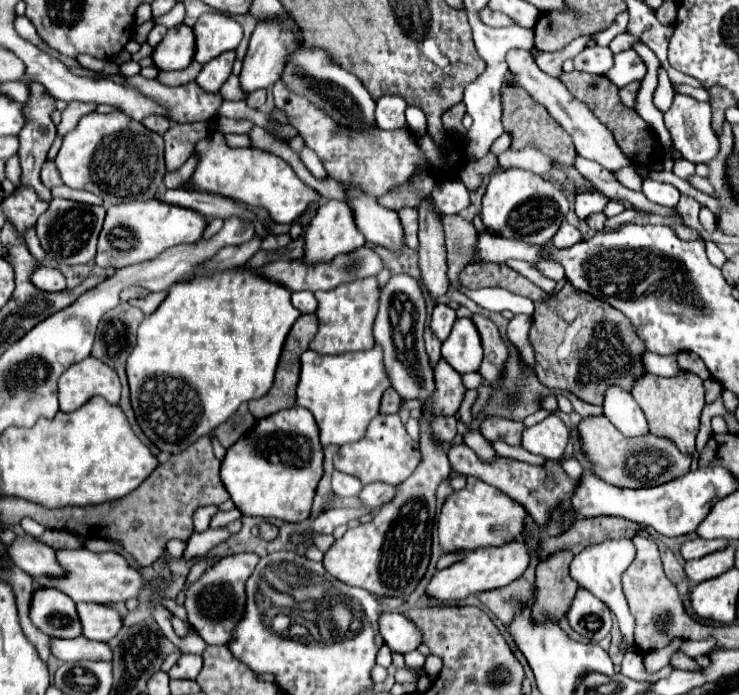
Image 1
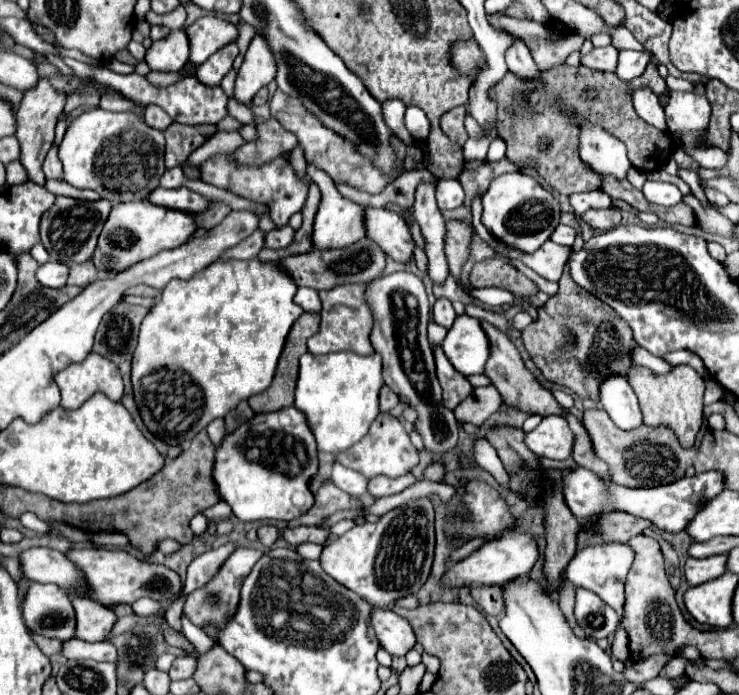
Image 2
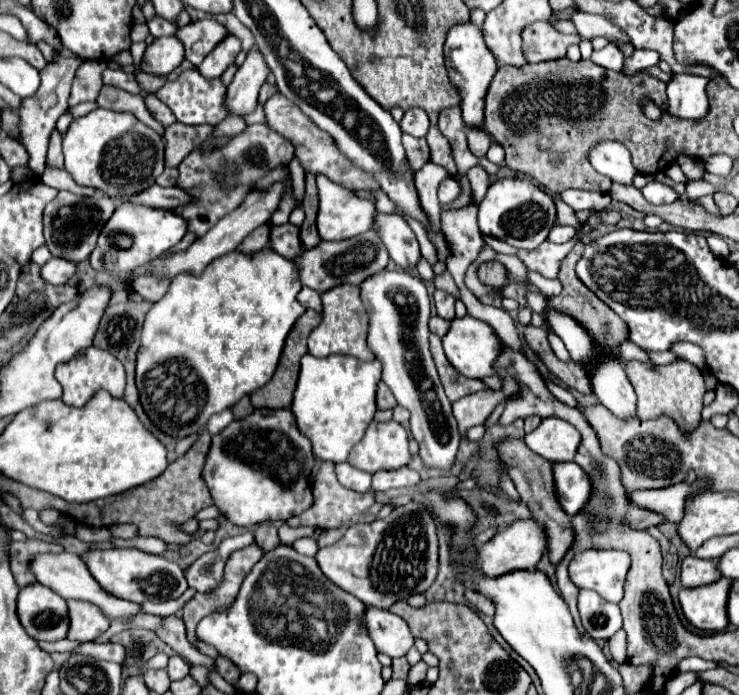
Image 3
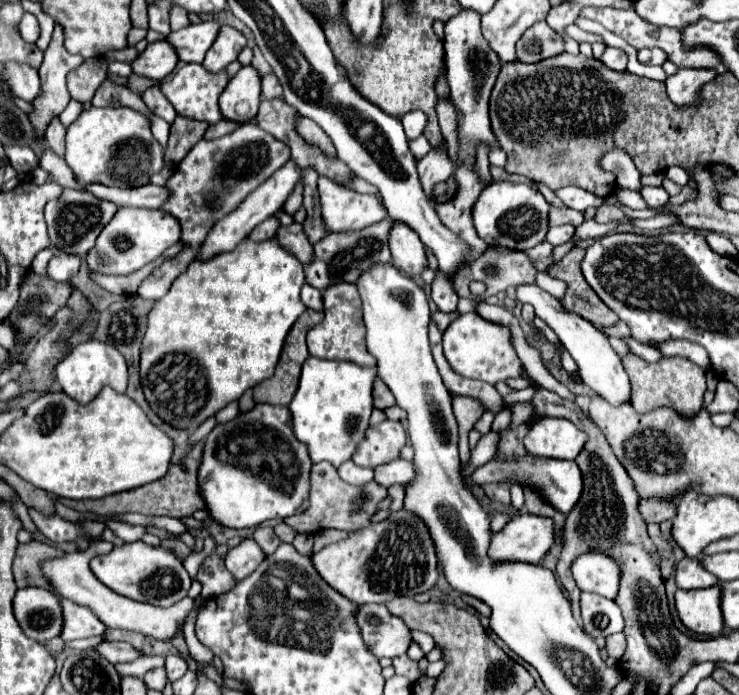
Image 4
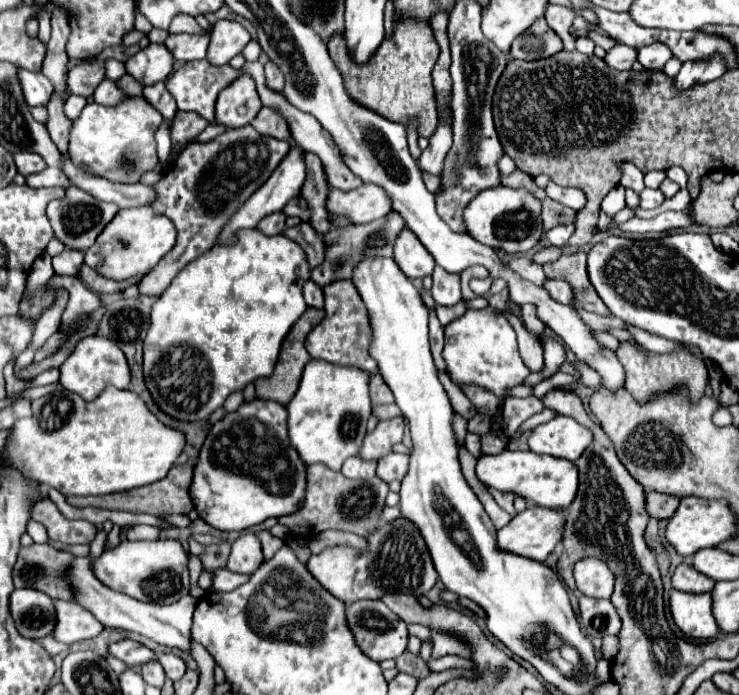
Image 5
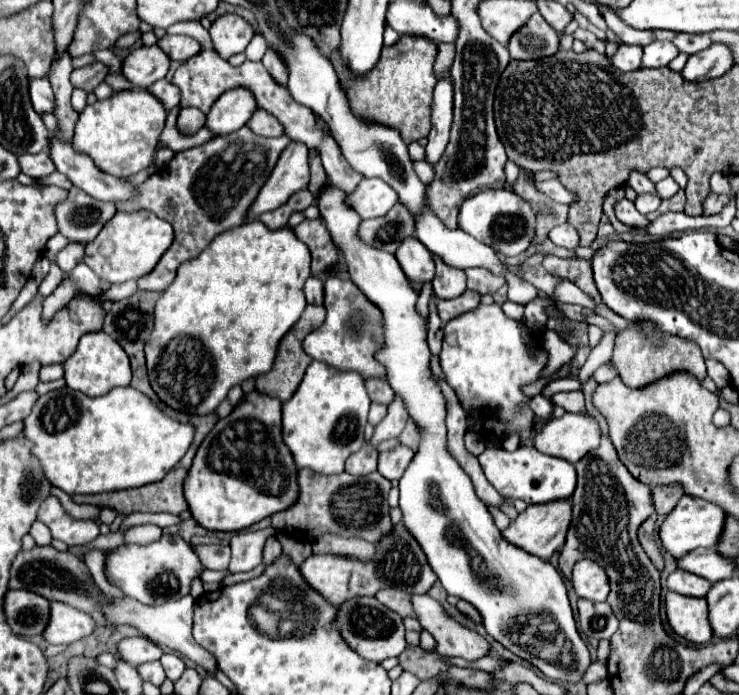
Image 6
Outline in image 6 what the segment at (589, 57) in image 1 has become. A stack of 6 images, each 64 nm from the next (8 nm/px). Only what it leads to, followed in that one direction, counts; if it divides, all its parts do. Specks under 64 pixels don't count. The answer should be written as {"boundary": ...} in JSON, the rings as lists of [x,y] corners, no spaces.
{"boundary":[[[622,44],[618,48],[618,52],[614,54],[614,58],[612,58],[612,64],[618,70],[624,70],[624,72],[640,68],[642,66],[642,46],[626,46],[626,44]]]}

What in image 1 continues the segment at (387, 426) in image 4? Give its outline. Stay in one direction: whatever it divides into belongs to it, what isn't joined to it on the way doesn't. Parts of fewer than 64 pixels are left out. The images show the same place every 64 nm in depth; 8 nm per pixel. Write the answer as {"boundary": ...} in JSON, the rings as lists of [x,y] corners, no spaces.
{"boundary":[[[378,414],[376,420],[368,426],[368,432],[356,444],[340,446],[338,454],[334,456],[334,468],[354,474],[362,480],[362,484],[370,482],[390,482],[400,484],[404,482],[420,464],[422,456],[418,444],[408,436],[404,424],[400,422],[398,414]]]}

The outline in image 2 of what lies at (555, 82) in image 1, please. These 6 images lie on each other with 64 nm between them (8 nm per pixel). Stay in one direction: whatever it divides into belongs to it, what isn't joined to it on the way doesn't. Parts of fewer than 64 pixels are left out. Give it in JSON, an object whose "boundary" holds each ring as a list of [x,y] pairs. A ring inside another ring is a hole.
{"boundary":[[[516,40],[516,44],[512,44],[512,48],[508,48],[504,58],[506,58],[508,70],[514,72],[518,78],[534,80],[540,76],[540,70],[536,68],[536,64],[530,56],[530,50],[522,40]],[[582,124],[580,156],[594,172],[616,176],[618,180],[624,180],[632,168],[624,144],[594,124]]]}

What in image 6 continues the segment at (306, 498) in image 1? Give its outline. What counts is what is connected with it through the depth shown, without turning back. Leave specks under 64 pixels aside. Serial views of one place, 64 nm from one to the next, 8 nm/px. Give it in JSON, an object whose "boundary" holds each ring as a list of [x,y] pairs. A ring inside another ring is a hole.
{"boundary":[[[250,392],[230,416],[216,422],[200,444],[188,476],[184,498],[192,518],[206,530],[244,530],[262,518],[280,512],[298,498],[296,466],[282,442],[282,402],[260,392]],[[272,442],[272,448],[266,448]]]}

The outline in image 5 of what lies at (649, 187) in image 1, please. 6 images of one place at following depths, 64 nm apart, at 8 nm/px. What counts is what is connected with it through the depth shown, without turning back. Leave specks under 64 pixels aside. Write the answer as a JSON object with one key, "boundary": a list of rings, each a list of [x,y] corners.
{"boundary":[[[646,188],[646,190],[640,192],[640,208],[642,208],[642,210],[658,208],[662,202],[664,202],[664,196],[662,196],[660,190],[650,190],[650,188]]]}

